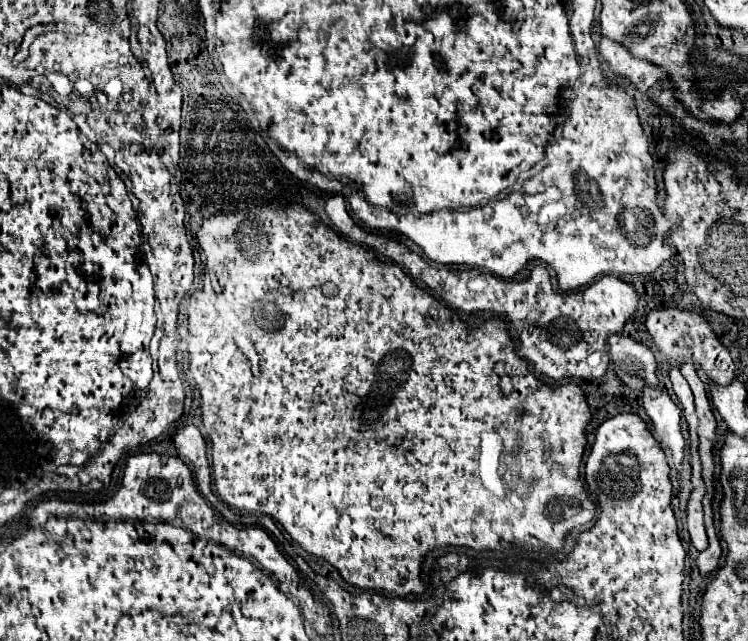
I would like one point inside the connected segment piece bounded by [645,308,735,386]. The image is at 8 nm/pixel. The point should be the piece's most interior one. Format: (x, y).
(680, 334)

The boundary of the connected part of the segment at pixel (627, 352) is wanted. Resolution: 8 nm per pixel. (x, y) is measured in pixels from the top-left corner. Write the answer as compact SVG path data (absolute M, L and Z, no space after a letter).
M621 334L609 338L609 356L615 364L615 374L633 390L643 390L645 386L657 388L659 380L655 374L653 352Z

